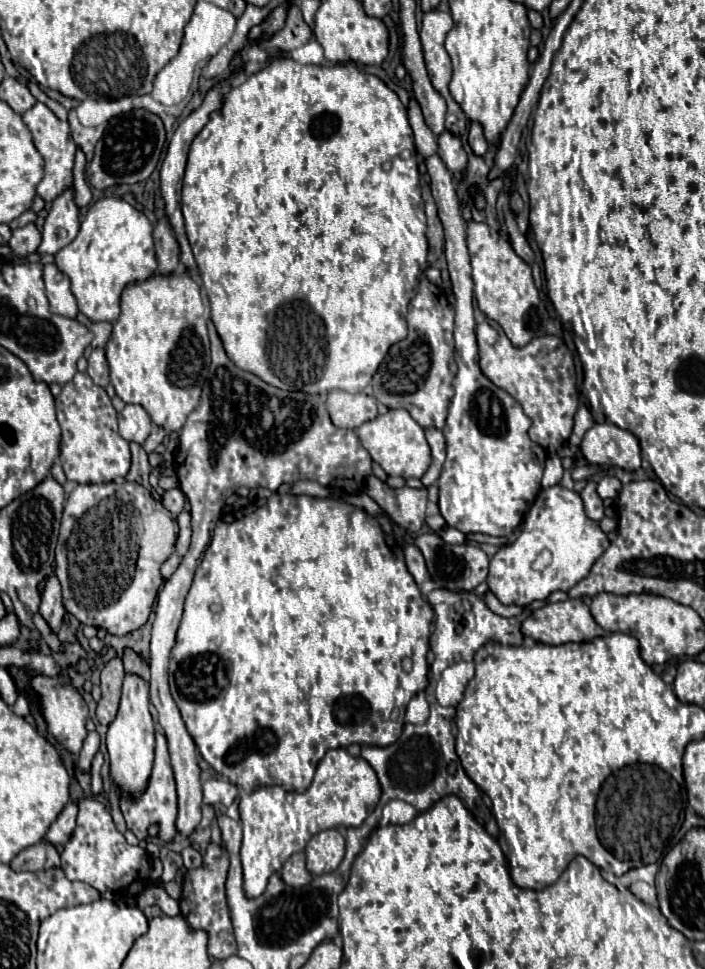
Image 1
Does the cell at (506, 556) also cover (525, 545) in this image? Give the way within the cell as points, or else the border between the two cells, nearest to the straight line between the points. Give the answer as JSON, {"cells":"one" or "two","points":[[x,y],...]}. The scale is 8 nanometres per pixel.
{"cells":"one","points":[[515,553]]}

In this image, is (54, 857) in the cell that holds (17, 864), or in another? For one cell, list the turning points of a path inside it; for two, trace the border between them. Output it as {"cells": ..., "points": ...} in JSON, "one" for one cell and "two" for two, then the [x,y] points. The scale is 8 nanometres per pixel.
{"cells":"one","points":[[44,846]]}

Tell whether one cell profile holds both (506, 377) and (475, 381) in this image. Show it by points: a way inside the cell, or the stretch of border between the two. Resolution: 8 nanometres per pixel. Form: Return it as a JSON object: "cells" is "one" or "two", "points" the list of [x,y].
{"cells":"two","points":[[477,341],[479,367],[484,376],[491,380],[498,388],[506,390],[512,398],[515,398],[522,405],[524,413]]}

